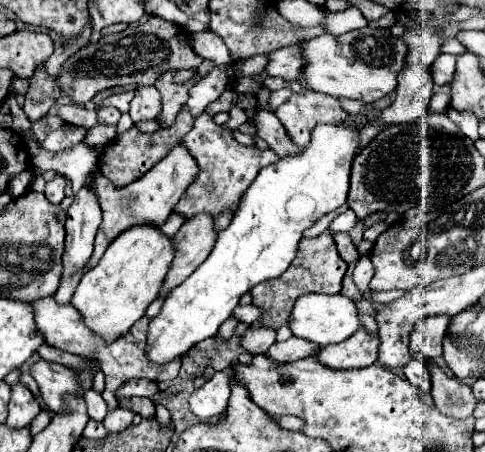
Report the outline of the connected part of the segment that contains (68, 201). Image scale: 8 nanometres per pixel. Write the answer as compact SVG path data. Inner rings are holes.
M30 133L30 141L26 141L26 145L28 145L28 151L34 155L32 165L34 165L36 175L42 175L46 169L54 169L62 175L68 175L74 195L65 197L60 203L60 207L66 211L72 204L78 189L84 185L86 175L98 167L98 157L96 157L94 149L90 145L78 143L60 153L48 153L38 147L34 133ZM72 173L84 173L84 175L72 175Z

